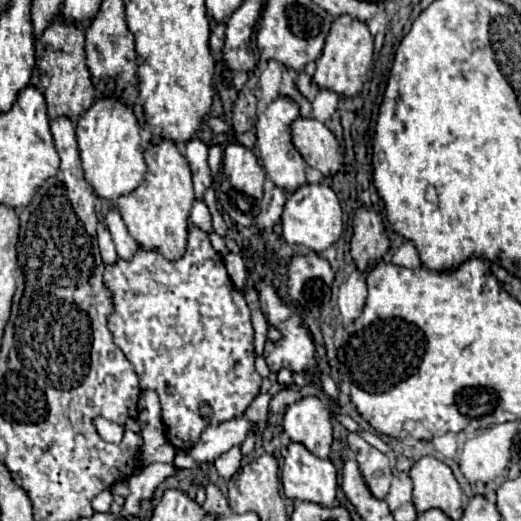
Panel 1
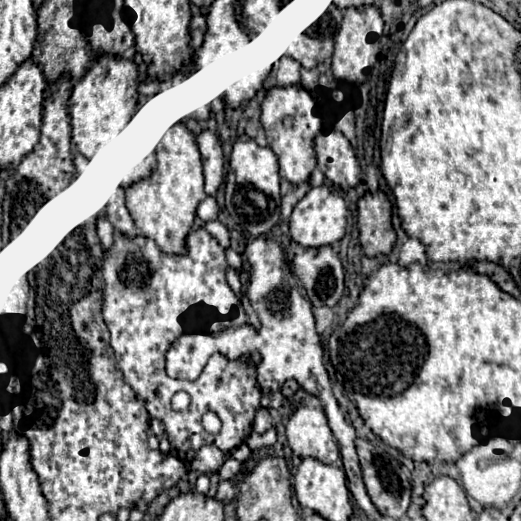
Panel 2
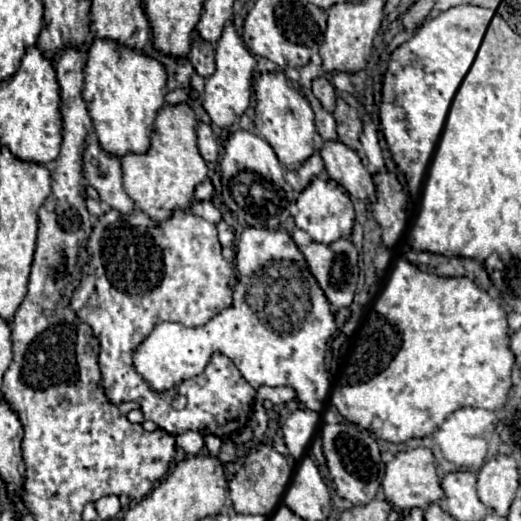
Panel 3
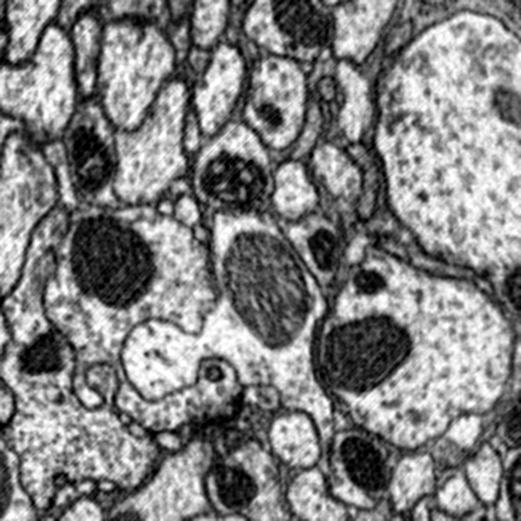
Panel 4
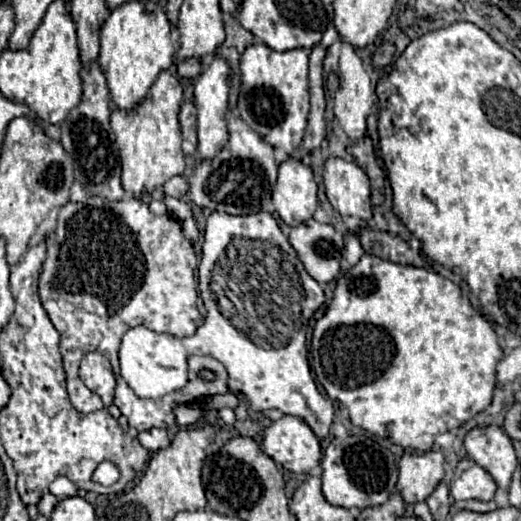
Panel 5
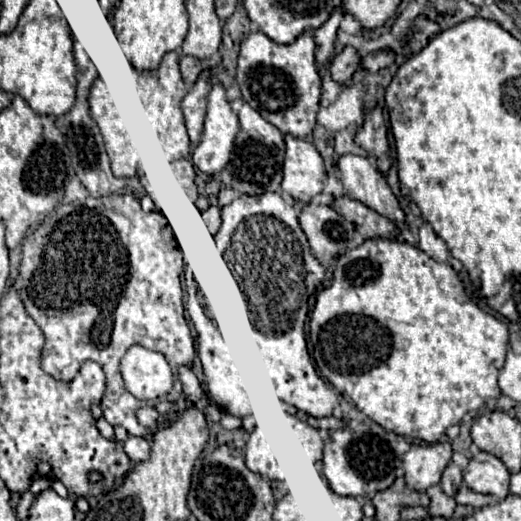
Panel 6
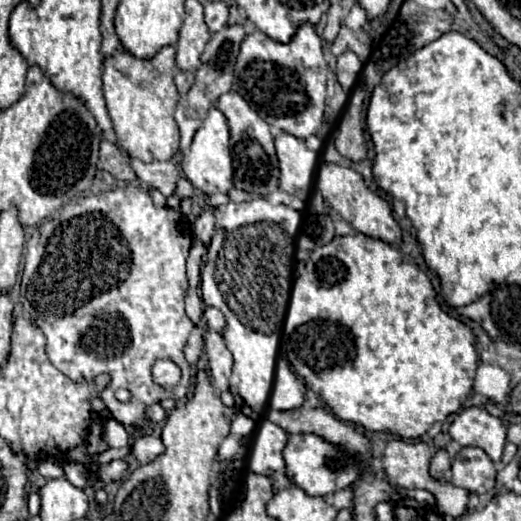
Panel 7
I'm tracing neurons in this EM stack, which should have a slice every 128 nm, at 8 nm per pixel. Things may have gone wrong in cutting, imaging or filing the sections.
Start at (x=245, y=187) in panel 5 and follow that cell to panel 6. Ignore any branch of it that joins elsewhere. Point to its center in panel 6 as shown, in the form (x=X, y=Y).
(x=256, y=166)

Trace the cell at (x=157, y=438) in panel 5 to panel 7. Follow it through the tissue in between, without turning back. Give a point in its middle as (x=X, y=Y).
(x=146, y=447)

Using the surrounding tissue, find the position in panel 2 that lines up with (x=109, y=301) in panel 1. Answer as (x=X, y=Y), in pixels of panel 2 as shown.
(x=121, y=317)

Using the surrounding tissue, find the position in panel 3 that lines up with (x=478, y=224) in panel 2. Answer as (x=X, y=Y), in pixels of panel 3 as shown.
(x=465, y=211)

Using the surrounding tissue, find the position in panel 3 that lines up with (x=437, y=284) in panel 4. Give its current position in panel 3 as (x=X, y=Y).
(x=423, y=280)

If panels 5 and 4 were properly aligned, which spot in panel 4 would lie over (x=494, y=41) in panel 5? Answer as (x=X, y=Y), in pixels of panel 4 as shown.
(x=501, y=33)

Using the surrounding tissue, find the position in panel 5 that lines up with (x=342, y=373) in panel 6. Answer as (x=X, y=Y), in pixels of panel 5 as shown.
(x=336, y=383)

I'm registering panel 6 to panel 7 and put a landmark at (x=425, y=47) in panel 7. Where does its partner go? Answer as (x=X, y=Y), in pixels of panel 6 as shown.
(x=444, y=42)

